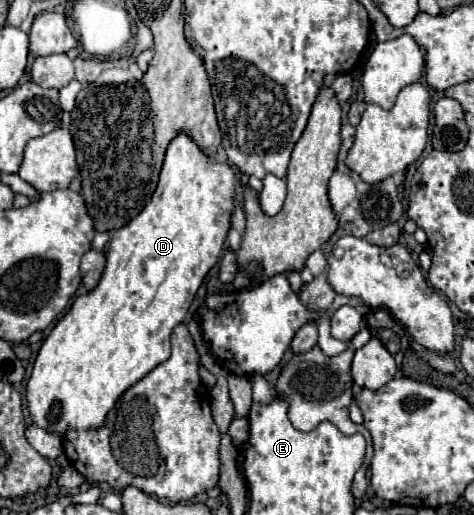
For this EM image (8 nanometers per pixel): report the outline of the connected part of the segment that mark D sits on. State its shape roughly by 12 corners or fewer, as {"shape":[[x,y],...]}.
{"shape":[[186,134],[36,356],[64,436],[170,358],[236,180]]}

